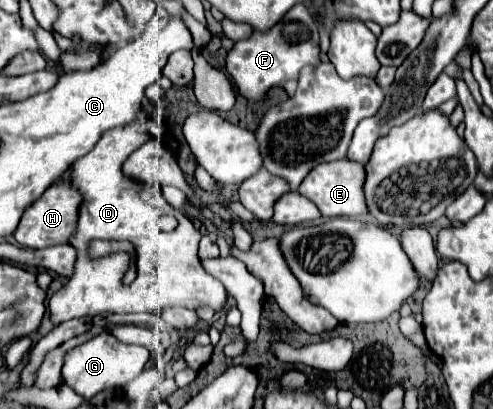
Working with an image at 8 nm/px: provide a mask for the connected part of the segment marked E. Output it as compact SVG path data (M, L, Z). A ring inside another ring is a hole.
M340 159L334 163L316 165L316 169L310 171L310 177L302 181L298 191L312 203L316 203L316 207L322 211L324 217L362 217L368 213L364 197L364 181L366 181L366 169L362 163Z

